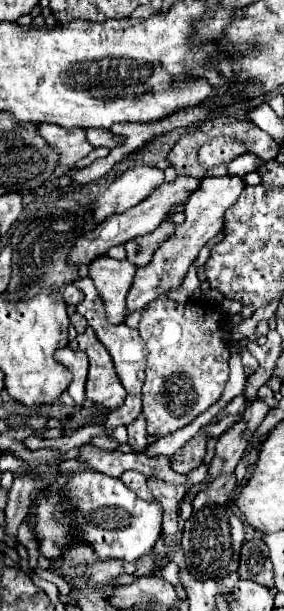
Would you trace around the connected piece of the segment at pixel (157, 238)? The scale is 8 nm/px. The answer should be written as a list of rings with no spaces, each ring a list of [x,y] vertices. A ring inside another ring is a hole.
[[[165,220],[153,232],[127,242],[125,244],[127,260],[133,262],[135,266],[149,264],[151,256],[159,248],[159,244],[164,242],[173,233],[174,228],[175,224],[173,222]]]

